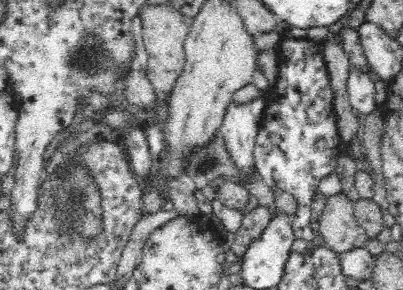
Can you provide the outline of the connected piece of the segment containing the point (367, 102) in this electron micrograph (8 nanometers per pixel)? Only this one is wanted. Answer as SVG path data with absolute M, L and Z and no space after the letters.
M350 67L347 86L352 107L362 115L372 113L376 105L376 91L368 74L357 67Z

